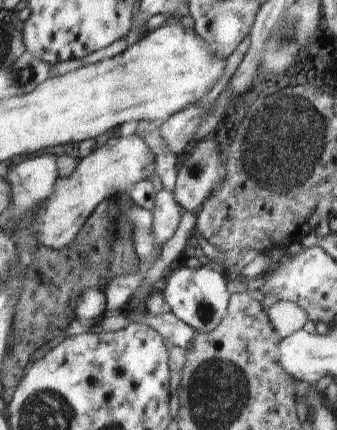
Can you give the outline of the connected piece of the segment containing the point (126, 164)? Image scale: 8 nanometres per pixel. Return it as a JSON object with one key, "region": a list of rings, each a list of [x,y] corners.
{"region":[[[137,132],[130,136],[114,137],[106,144],[96,146],[86,158],[80,160],[76,170],[66,177],[57,180],[53,195],[41,206],[34,219],[33,228],[37,229],[37,242],[45,247],[61,249],[70,246],[78,231],[88,220],[90,213],[103,200],[112,198],[118,191],[129,192],[138,181],[150,179],[156,180],[156,186],[160,188],[160,180],[156,174],[156,158],[146,146],[144,136]]]}

